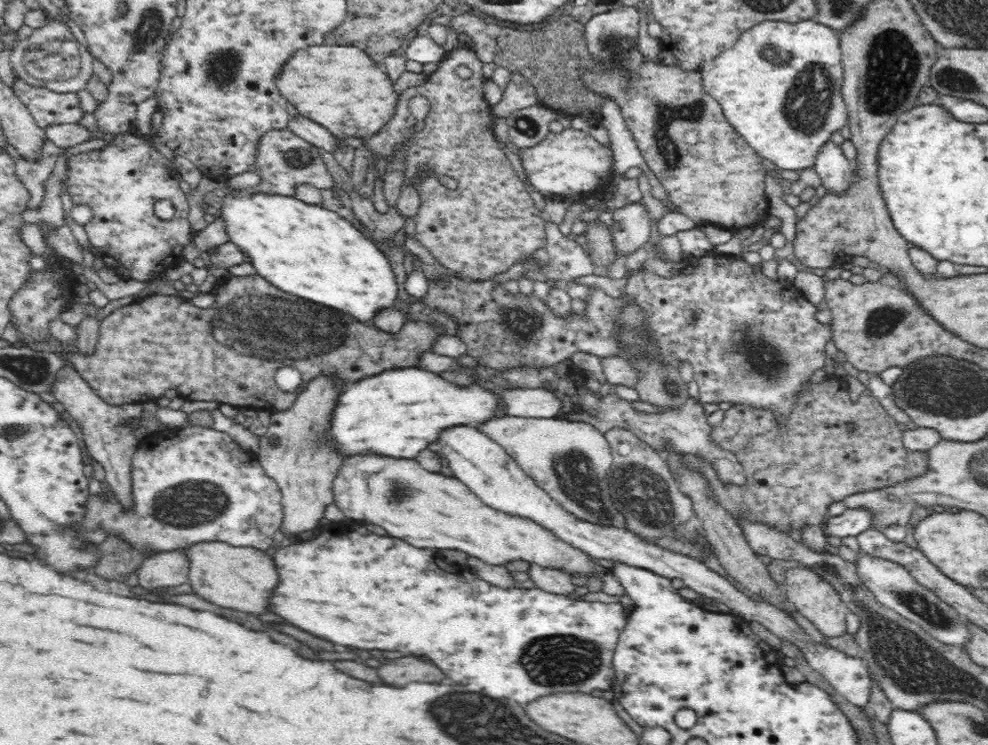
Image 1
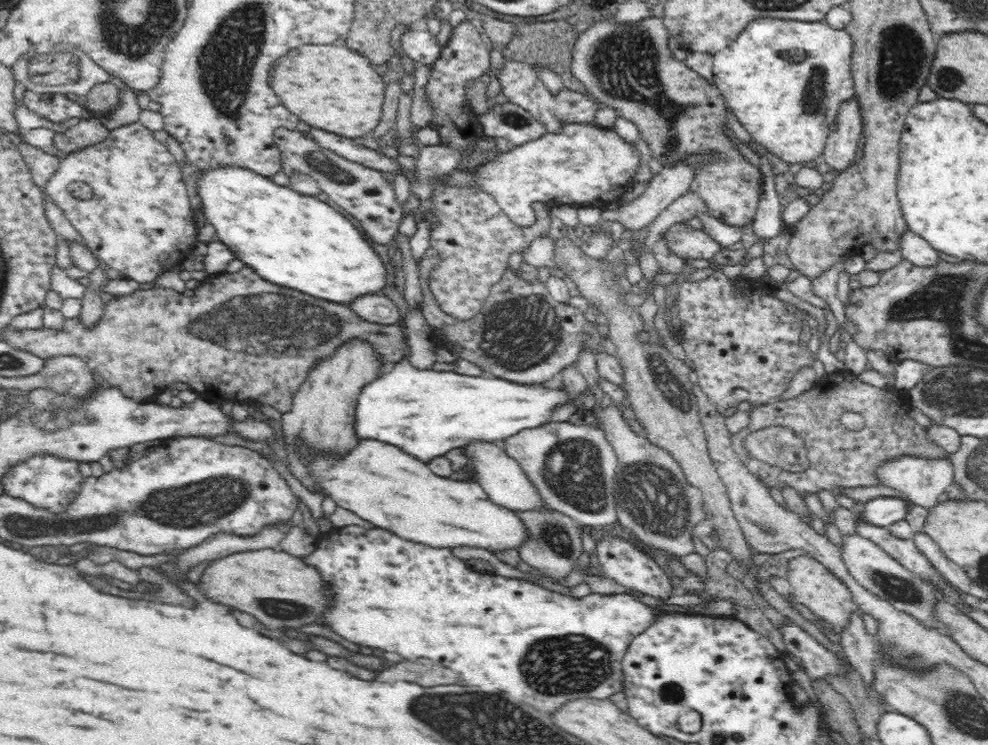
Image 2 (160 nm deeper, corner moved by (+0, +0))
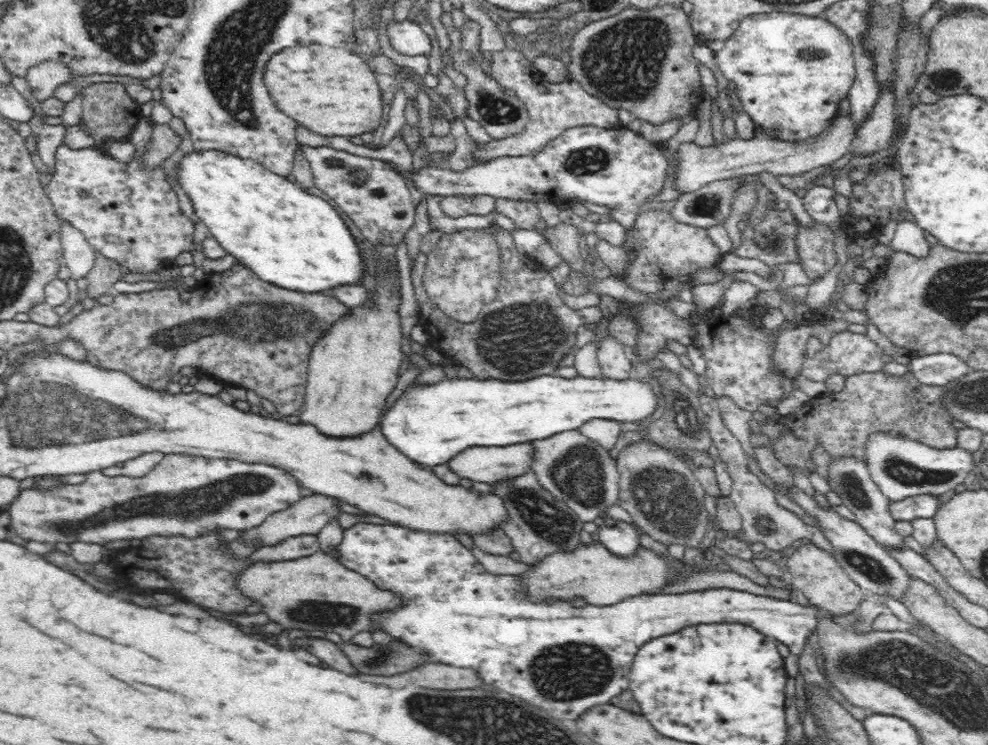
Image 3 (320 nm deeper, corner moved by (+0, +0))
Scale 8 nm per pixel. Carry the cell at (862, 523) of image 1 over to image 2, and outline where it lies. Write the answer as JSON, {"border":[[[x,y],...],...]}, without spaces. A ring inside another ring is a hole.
{"border":[[[879,497],[869,500],[864,506],[863,520],[876,526],[889,527],[904,520],[914,505],[908,499],[899,497]]]}

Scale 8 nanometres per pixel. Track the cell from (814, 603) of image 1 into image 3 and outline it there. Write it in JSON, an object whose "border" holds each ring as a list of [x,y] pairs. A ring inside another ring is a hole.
{"border":[[[811,541],[800,545],[787,558],[786,570],[790,583],[808,598],[809,604],[820,607],[822,611],[832,615],[832,618],[857,611],[860,603],[867,596],[867,592],[853,581],[853,578],[841,567],[832,552],[816,546]]]}

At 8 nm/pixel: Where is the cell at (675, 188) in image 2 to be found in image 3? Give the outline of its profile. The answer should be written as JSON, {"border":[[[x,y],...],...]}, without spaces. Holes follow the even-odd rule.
{"border":[[[838,113],[827,130],[806,141],[774,141],[759,135],[751,140],[726,140],[721,146],[708,148],[700,148],[694,142],[684,142],[679,146],[680,170],[674,176],[674,186],[678,186],[683,193],[692,193],[708,183],[726,179],[760,174],[772,174],[776,177],[799,176],[815,168],[830,166],[847,156],[857,129],[851,113]]]}

